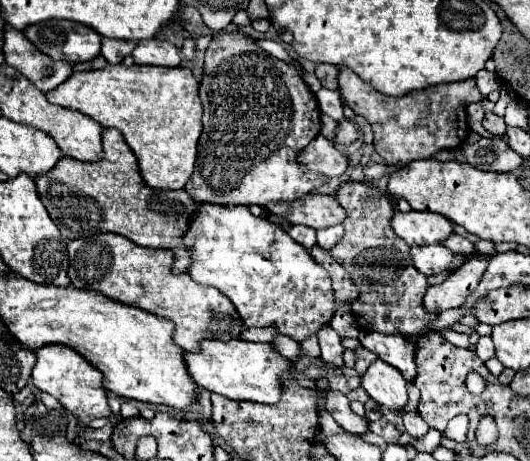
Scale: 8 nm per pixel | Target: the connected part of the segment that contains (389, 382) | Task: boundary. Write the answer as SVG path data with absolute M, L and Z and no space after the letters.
M376 360L368 366L368 370L360 376L360 386L368 392L370 398L390 410L402 410L408 404L406 380L384 360Z

